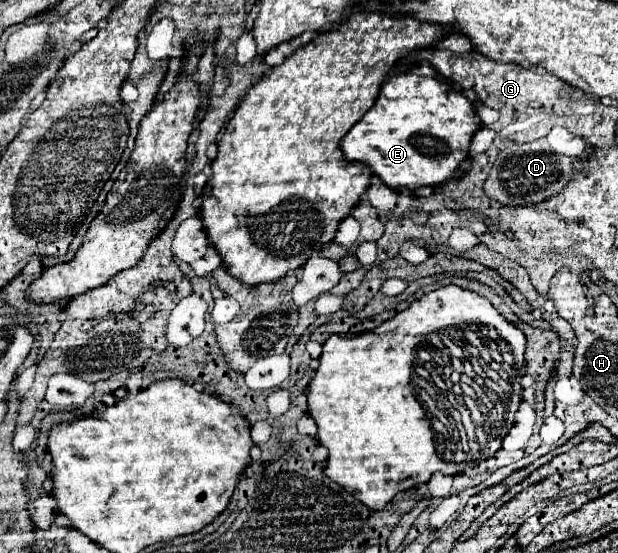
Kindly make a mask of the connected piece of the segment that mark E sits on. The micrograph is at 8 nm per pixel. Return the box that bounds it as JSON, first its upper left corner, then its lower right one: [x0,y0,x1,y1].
[340,74,482,190]

